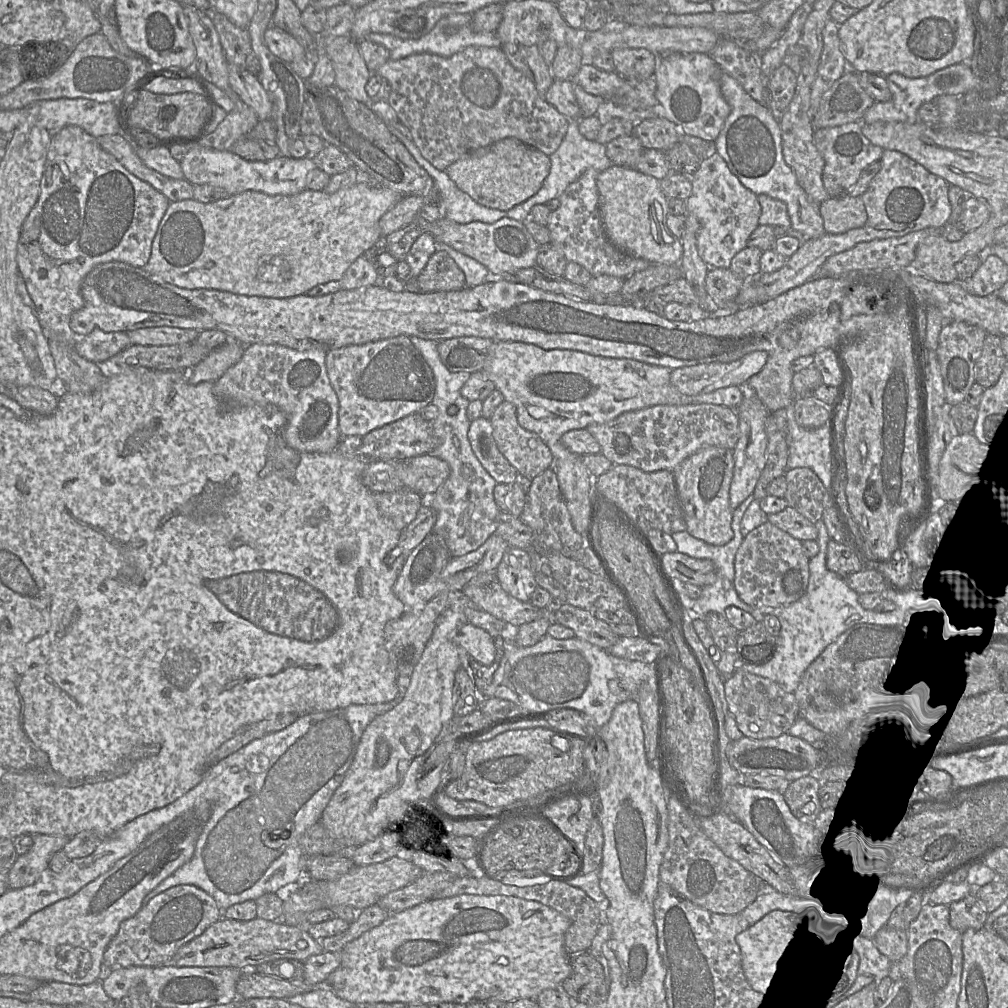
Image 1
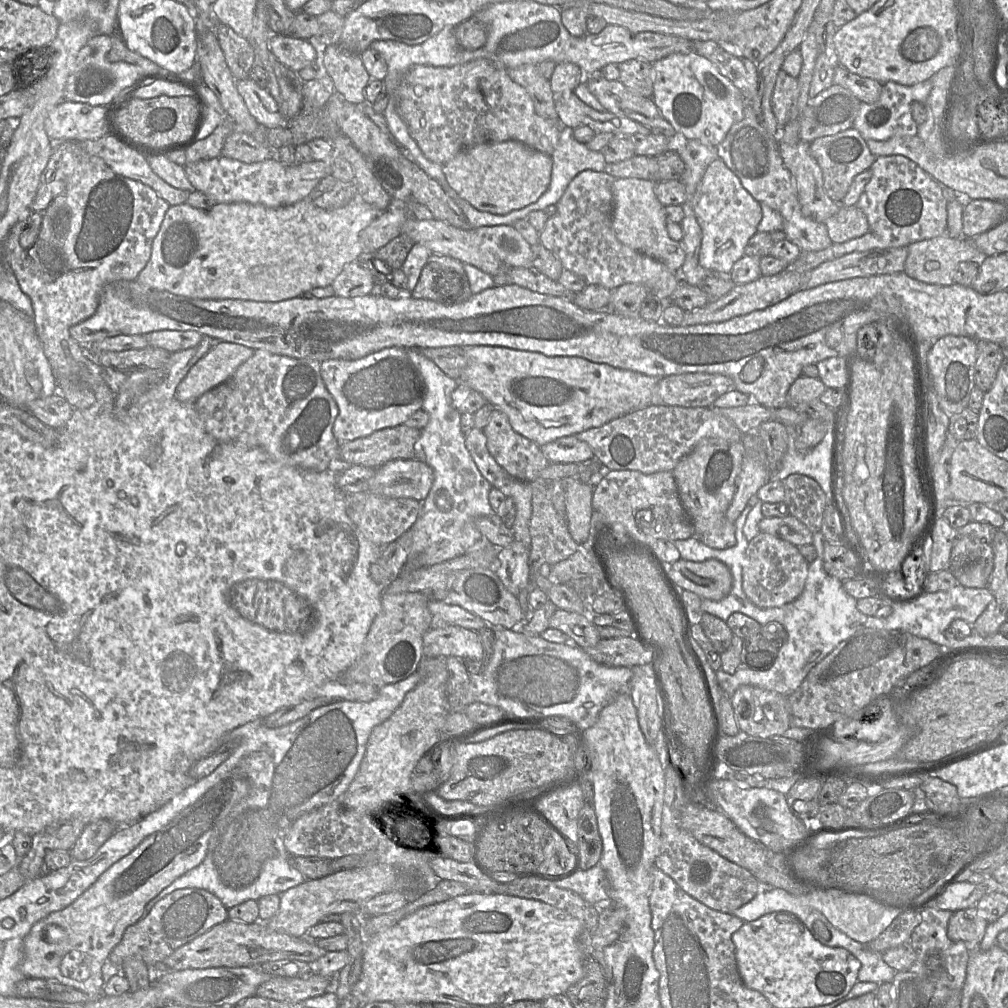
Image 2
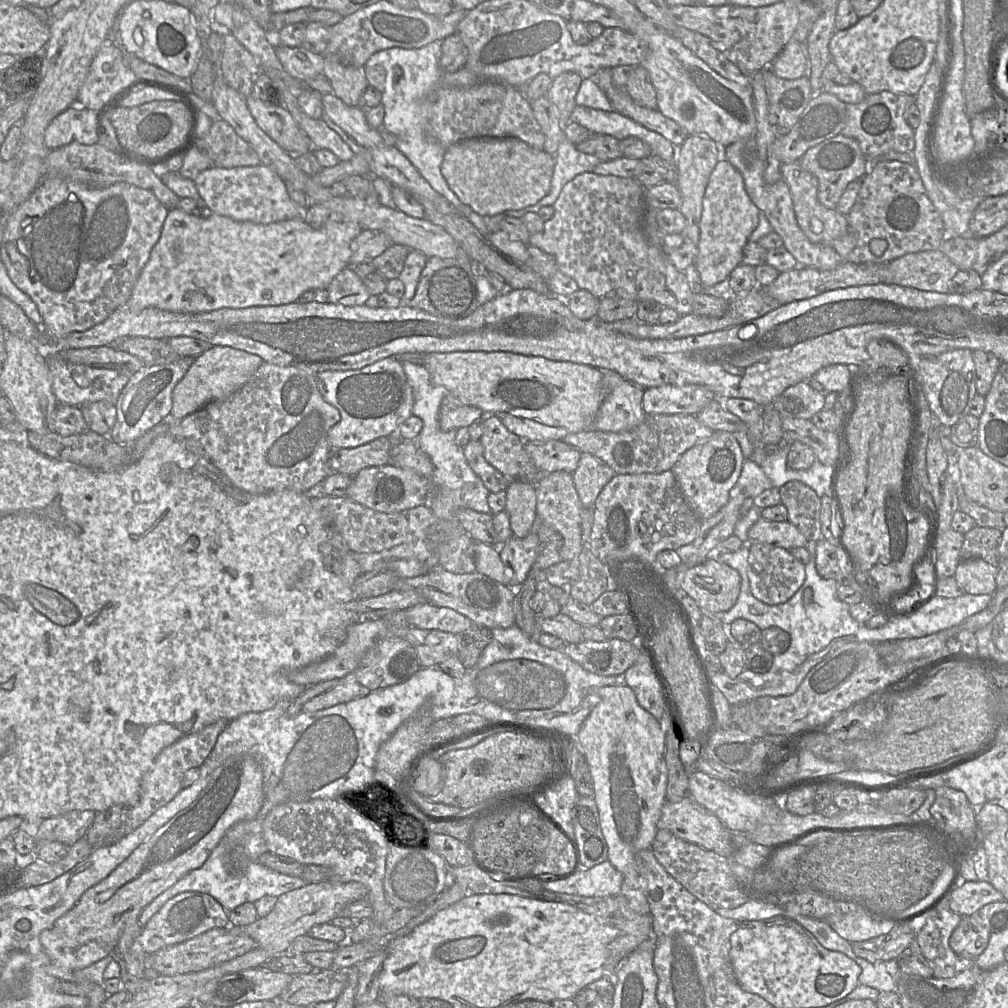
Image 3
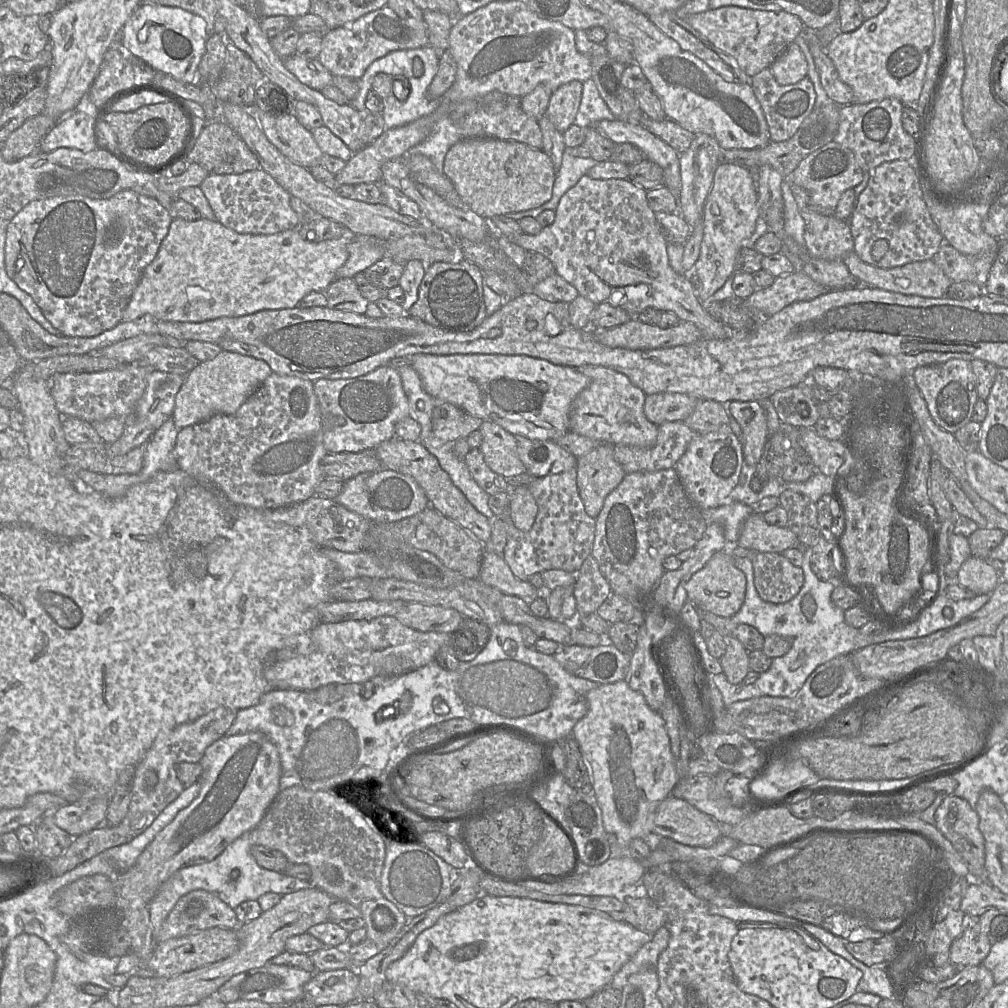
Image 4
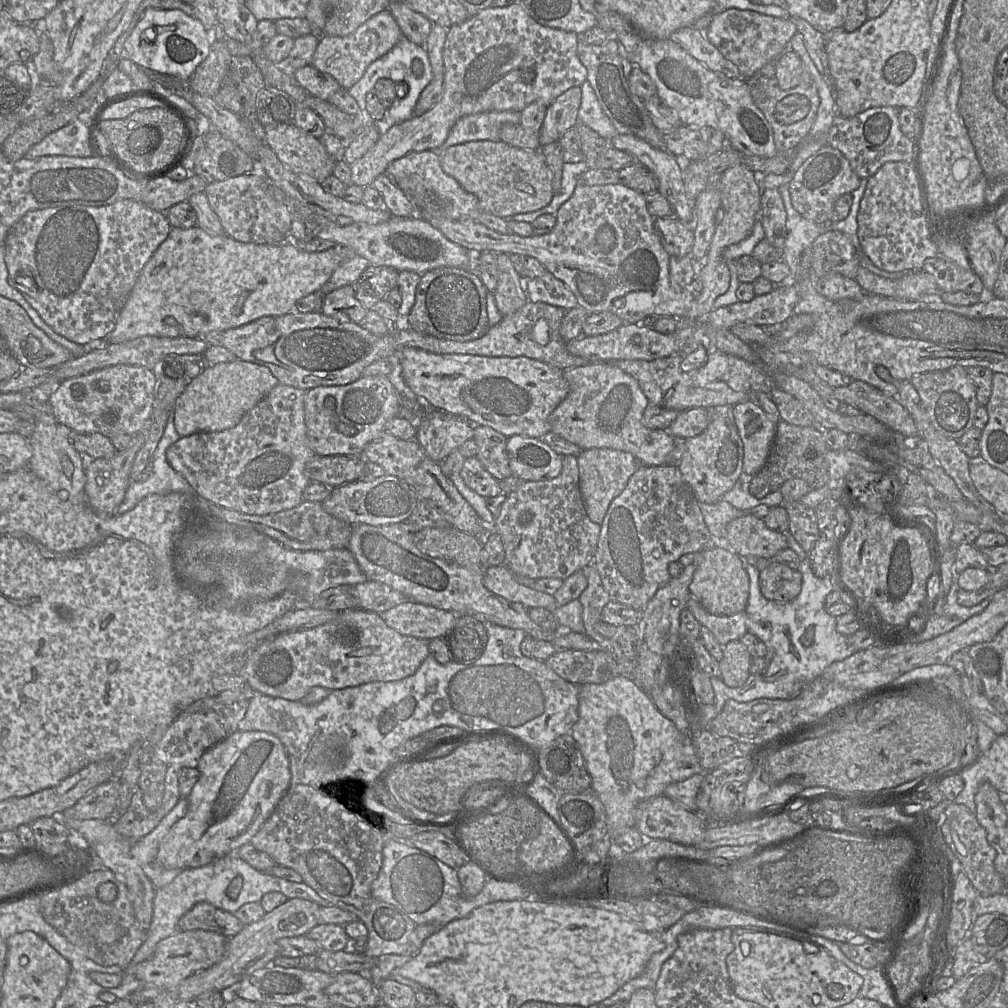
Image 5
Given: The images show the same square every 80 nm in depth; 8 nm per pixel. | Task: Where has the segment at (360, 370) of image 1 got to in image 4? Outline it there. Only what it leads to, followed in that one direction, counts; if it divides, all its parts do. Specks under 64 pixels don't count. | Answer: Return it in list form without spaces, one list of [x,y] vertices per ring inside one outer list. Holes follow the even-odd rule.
[[[387,365],[351,379],[314,382],[324,423],[323,445],[328,453],[362,452],[395,437],[395,426],[409,417],[409,402],[397,369]]]

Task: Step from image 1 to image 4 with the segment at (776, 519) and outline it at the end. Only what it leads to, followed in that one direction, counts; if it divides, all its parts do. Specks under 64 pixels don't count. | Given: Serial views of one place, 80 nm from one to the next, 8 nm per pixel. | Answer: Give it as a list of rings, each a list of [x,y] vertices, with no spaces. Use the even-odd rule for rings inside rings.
[[[756,513],[751,514],[744,522],[737,544],[764,553],[782,553],[801,545],[789,527],[771,525],[764,520],[763,515]]]

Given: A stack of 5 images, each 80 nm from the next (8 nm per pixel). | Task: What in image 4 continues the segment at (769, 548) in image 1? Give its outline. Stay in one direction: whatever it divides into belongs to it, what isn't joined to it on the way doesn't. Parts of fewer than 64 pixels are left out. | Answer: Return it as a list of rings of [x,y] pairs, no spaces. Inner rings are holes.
[[[758,552],[752,561],[754,585],[762,600],[773,604],[783,604],[794,598],[804,583],[801,567],[794,566],[781,553]]]

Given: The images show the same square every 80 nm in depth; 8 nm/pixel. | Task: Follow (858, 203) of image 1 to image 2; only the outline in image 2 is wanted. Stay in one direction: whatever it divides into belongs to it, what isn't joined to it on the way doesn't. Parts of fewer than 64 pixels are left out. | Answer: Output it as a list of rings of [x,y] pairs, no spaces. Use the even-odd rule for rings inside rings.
[[[840,205],[839,211],[835,215],[826,219],[824,224],[832,243],[847,242],[864,235],[869,230],[867,218],[857,206],[846,207]]]

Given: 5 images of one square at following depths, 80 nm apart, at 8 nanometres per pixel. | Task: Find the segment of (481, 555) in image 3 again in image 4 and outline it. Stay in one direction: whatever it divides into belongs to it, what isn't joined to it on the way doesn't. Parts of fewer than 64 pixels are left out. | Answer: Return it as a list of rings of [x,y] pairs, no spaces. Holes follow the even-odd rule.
[[[484,552],[479,579],[503,594],[514,595],[531,603],[540,597],[540,591],[526,580],[518,579],[503,558],[493,552]]]

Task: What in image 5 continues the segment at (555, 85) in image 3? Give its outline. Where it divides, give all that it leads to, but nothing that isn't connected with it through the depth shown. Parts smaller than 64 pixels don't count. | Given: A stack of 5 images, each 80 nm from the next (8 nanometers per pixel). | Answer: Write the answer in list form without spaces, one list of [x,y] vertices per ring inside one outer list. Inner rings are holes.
[[[581,86],[571,87],[555,98],[547,107],[539,134],[540,147],[559,141],[561,136],[578,122]]]

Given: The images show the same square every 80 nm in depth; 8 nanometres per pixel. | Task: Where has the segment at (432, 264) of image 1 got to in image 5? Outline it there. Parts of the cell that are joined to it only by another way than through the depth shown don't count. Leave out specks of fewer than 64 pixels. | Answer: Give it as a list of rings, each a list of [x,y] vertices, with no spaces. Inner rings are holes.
[[[442,267],[427,271],[421,275],[415,303],[403,320],[403,327],[445,340],[478,339],[490,328],[486,308],[488,292],[475,269]]]

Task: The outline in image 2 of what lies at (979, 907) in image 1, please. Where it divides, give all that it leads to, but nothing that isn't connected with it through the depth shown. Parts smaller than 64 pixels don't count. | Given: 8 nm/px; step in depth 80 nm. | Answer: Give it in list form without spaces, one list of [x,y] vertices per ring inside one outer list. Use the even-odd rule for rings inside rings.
[[[976,907],[952,912],[948,922],[947,936],[952,941],[963,941],[969,950],[979,949],[988,922]]]

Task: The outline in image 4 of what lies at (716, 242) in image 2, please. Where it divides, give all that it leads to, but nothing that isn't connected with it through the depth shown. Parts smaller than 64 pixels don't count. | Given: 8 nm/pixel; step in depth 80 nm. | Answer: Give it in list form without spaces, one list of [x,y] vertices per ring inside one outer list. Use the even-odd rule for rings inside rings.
[[[719,164],[715,170],[711,189],[704,203],[702,213],[703,239],[699,257],[694,265],[696,274],[702,284],[702,290],[698,296],[701,303],[711,301],[714,293],[725,284],[729,276],[735,273],[736,256],[742,248],[742,242],[754,232],[759,215],[757,171],[753,173],[750,169],[735,164]]]

